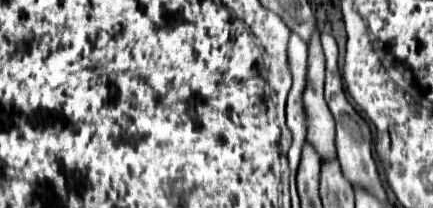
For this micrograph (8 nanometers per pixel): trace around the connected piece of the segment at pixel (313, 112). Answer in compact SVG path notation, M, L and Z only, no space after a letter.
M315 32L315 36L311 36L307 46L309 46L309 66L307 66L307 88L303 92L303 108L307 112L307 142L313 144L313 148L319 152L319 156L323 160L331 160L331 158L335 158L335 122L325 104L325 56L321 50L319 32Z

